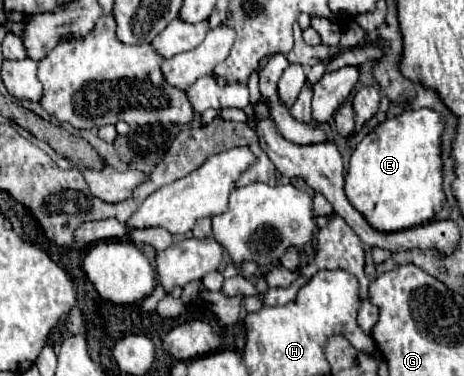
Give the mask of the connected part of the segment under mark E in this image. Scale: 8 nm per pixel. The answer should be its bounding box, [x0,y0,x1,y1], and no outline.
[346,109,446,231]

